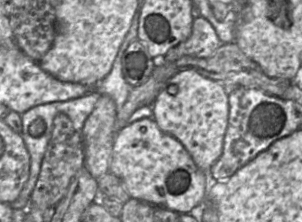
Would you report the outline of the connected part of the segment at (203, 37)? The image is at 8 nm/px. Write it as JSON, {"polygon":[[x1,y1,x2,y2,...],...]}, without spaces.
{"polygon":[[197,16,193,20,191,35,185,41,171,48,163,58,169,62,182,56,207,58,213,55,221,44,222,41,213,25,203,16]]}

